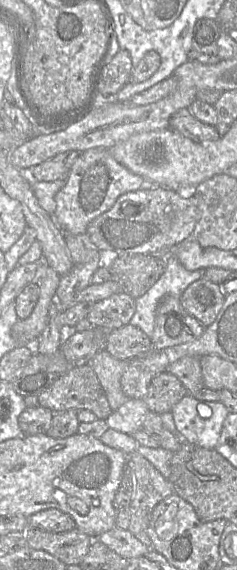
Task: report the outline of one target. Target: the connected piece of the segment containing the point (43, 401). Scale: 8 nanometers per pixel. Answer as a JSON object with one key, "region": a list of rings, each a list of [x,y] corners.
{"region":[[[90,364],[75,366],[38,396],[38,405],[54,413],[88,410],[99,420],[113,412]]]}

